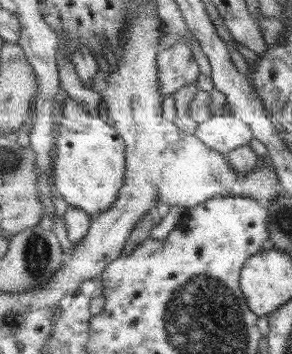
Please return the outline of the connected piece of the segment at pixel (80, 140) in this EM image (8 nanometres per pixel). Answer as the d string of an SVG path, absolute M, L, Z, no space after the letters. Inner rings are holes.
M68 95L63 101L56 141L54 183L68 207L77 207L93 216L111 210L117 202L127 176L127 143L110 121L89 115L87 110Z

